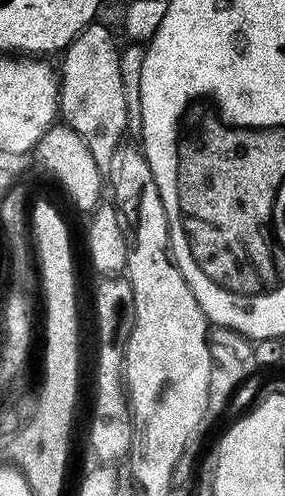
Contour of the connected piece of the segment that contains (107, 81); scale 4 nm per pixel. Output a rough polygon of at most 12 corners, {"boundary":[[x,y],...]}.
{"boundary":[[90,24],[62,53],[59,116],[104,170],[127,132],[115,36]]}

